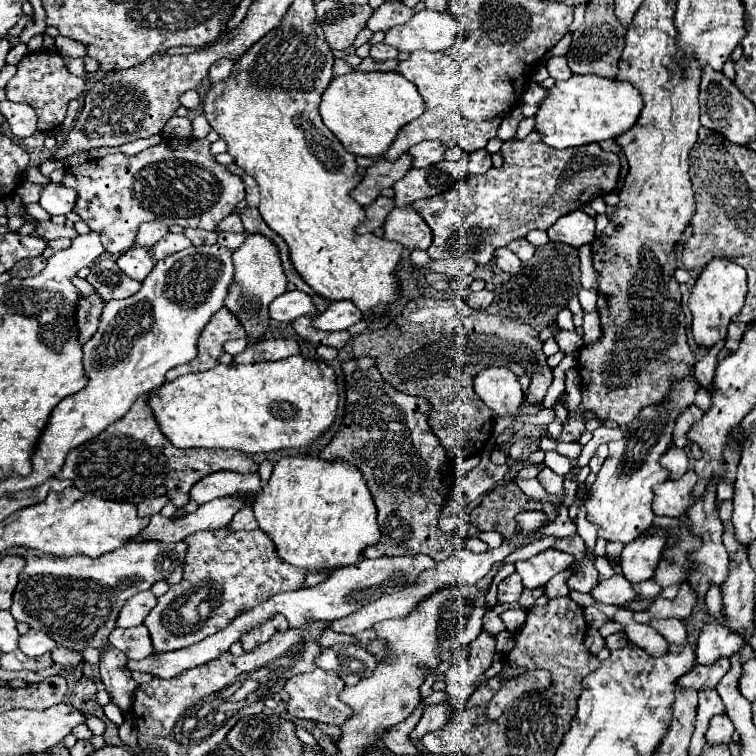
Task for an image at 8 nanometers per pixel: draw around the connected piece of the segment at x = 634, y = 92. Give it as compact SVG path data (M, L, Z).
M573 74L569 80L555 82L555 86L549 90L549 96L541 102L539 112L535 114L535 130L541 132L543 142L547 146L571 148L601 142L627 132L635 126L635 120L639 118L641 110L643 98L635 86L599 74Z

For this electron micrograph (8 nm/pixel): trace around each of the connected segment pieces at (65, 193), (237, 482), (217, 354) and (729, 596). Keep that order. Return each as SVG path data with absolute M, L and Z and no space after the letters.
M47 184L47 188L41 192L39 204L49 214L69 214L75 208L77 192L73 188L67 188L63 184Z
M221 470L221 472L213 472L209 476L205 476L203 480L199 480L199 484L195 484L189 492L191 500L205 504L209 500L215 498L223 498L223 496L233 496L233 492L259 492L261 490L261 482L259 482L259 474L239 474L239 472L229 472L229 470Z
M221 308L213 320L207 324L207 328L203 330L203 336L199 338L199 354L191 364L183 364L179 368L173 368L171 372L167 372L167 380L175 380L179 376L191 374L191 372L205 372L211 370L219 364L223 350L223 344L235 338L245 338L245 328L241 326L241 322L227 310Z
M731 500L721 504L719 516L721 516L721 522L725 524L723 544L725 544L729 558L731 558L727 582L721 584L727 626L733 632L737 632L741 628L753 630L755 628L755 624L753 624L755 572L747 562L747 550L739 548L739 544L735 544L735 536L733 536L733 528L731 528Z

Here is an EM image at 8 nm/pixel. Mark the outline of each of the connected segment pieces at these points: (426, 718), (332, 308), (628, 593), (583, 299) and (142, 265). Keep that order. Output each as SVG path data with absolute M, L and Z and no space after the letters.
M443 702L425 708L419 724L411 732L411 738L421 738L421 734L429 734L441 730L449 720L449 706Z
M343 300L343 302L331 302L323 314L313 318L313 326L325 332L339 332L357 324L361 318L363 316L359 308L349 304L349 300Z
M615 574L613 578L599 582L591 590L591 596L599 602L605 602L605 604L625 604L635 598L635 592L633 592L631 582L625 580L625 576Z
M581 288L579 302L581 302L583 312L597 312L597 292L589 292L589 290Z
M131 246L125 254L119 256L117 260L117 266L131 278L135 280L145 280L147 274L151 272L153 268L153 256L147 248L141 248L141 246Z

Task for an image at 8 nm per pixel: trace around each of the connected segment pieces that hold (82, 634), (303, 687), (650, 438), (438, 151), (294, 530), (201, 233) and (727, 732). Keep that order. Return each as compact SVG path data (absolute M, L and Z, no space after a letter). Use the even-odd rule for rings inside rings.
M131 540L119 552L107 556L69 556L57 558L39 550L25 554L27 566L19 574L19 584L13 594L11 614L17 622L25 622L35 630L47 632L59 646L83 652L83 648L103 648L99 660L101 682L111 694L123 714L131 708L133 692L139 686L131 680L125 664L127 658L109 644L109 634L115 628L121 606L135 594L149 590L157 580L167 578L175 568L183 566L187 556L187 542L159 542L159 540Z
M315 666L311 672L291 676L285 682L285 692L289 694L287 702L287 712L295 718L305 718L305 720L319 720L327 724L345 724L351 718L351 708L339 700L339 692L343 690L343 680L335 672L327 672L319 666Z
M687 376L685 380L675 384L675 388L671 388L671 396L667 396L663 404L645 408L637 416L637 420L627 426L627 432L621 440L609 442L609 456L603 462L595 484L583 500L587 520L599 526L599 538L605 538L607 542L619 540L623 544L629 544L639 534L643 534L647 526L653 524L653 486L669 478L667 470L659 464L659 456L669 448L675 418L687 404L693 402L695 390L697 380L693 376Z
M427 140L409 148L409 154L413 156L413 168L427 168L445 158L445 146L439 140Z
M285 456L273 466L271 480L263 486L253 506L259 528L273 540L283 562L313 574L331 574L337 568L351 566L363 558L365 548L375 546L381 538L377 526L377 510L369 488L357 468L343 462L323 462L319 458Z
M185 228L183 234L195 246L199 246L199 244L215 244L217 242L217 232L207 232L207 230L199 230L199 228Z
M717 714L711 718L709 722L709 730L705 734L705 738L709 742L719 742L719 744L729 744L731 736L735 732L735 726L731 724L731 718L727 714Z

